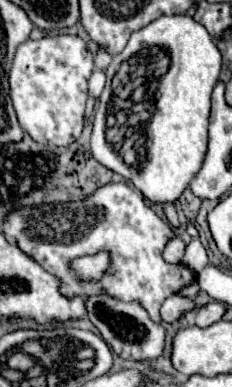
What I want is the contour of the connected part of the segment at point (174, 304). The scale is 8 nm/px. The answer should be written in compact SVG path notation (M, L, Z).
M174 294L174 296L170 296L170 298L162 304L160 314L162 314L162 320L164 320L164 322L176 322L184 312L188 312L188 310L192 310L192 308L194 308L192 298L184 298L184 296Z

